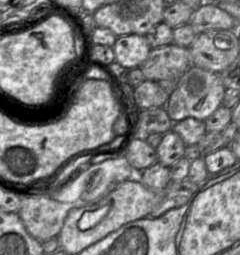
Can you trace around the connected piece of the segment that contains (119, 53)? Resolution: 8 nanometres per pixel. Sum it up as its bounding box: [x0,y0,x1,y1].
[113,35,152,69]

